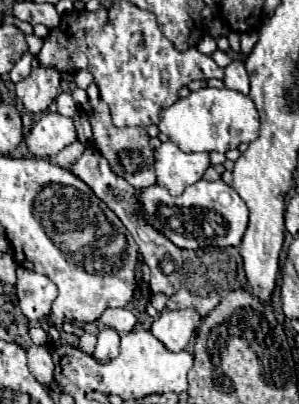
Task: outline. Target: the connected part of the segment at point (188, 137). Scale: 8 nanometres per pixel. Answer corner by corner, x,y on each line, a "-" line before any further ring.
204,87
162,109
158,127
162,133
170,137
170,141
174,141
186,153
226,153
228,149
236,149
240,143
252,143
258,137
260,119
254,103
246,95
230,91
226,87

